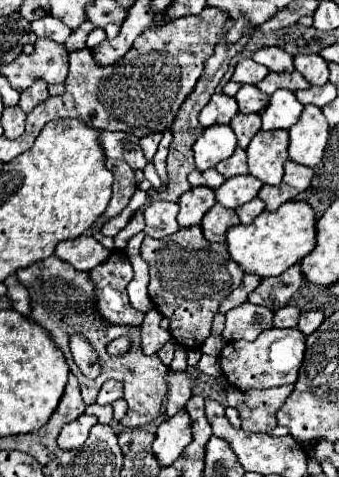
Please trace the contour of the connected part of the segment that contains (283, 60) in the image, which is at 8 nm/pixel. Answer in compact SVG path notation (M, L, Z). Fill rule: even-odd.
M263 47L263 49L255 51L251 59L261 63L261 65L265 65L269 71L277 71L277 73L283 73L283 71L291 73L291 71L295 71L293 57L287 51L279 49L279 47Z

